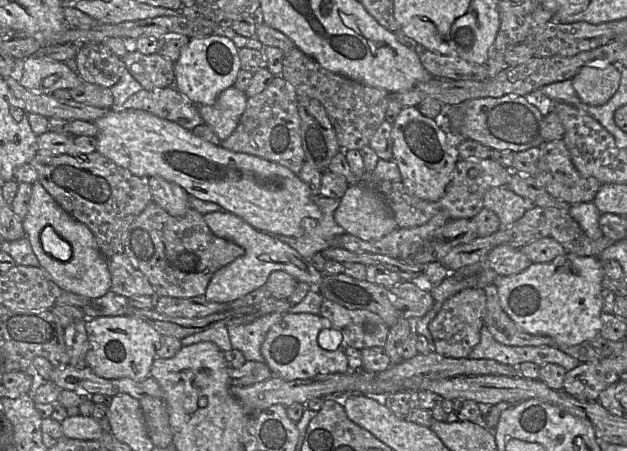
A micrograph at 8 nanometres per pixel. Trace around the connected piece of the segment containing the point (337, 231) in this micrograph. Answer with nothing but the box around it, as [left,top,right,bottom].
[272,196,345,262]

